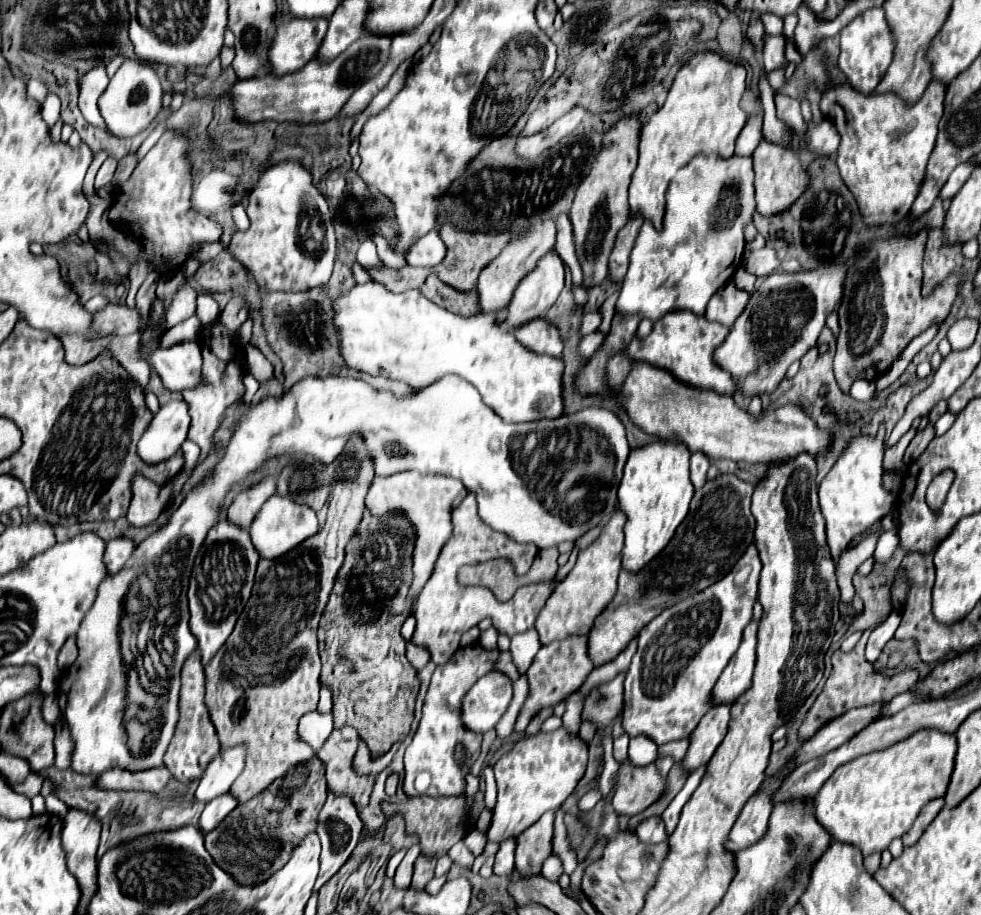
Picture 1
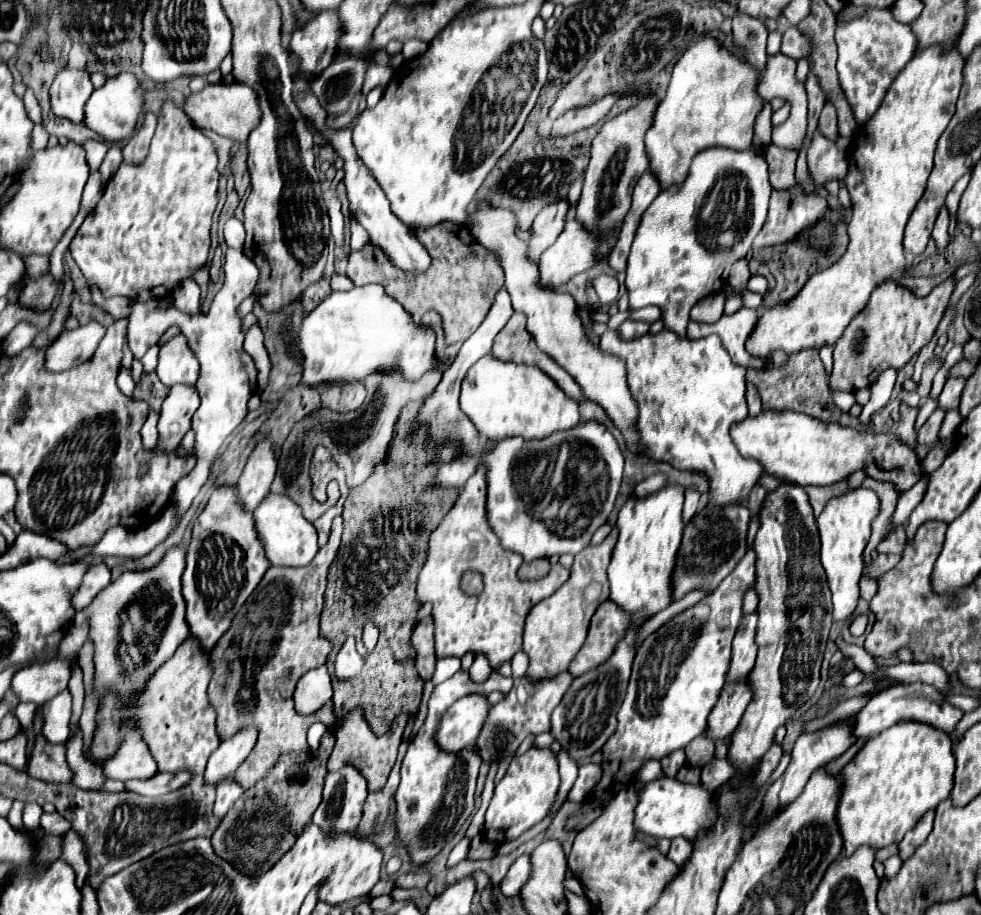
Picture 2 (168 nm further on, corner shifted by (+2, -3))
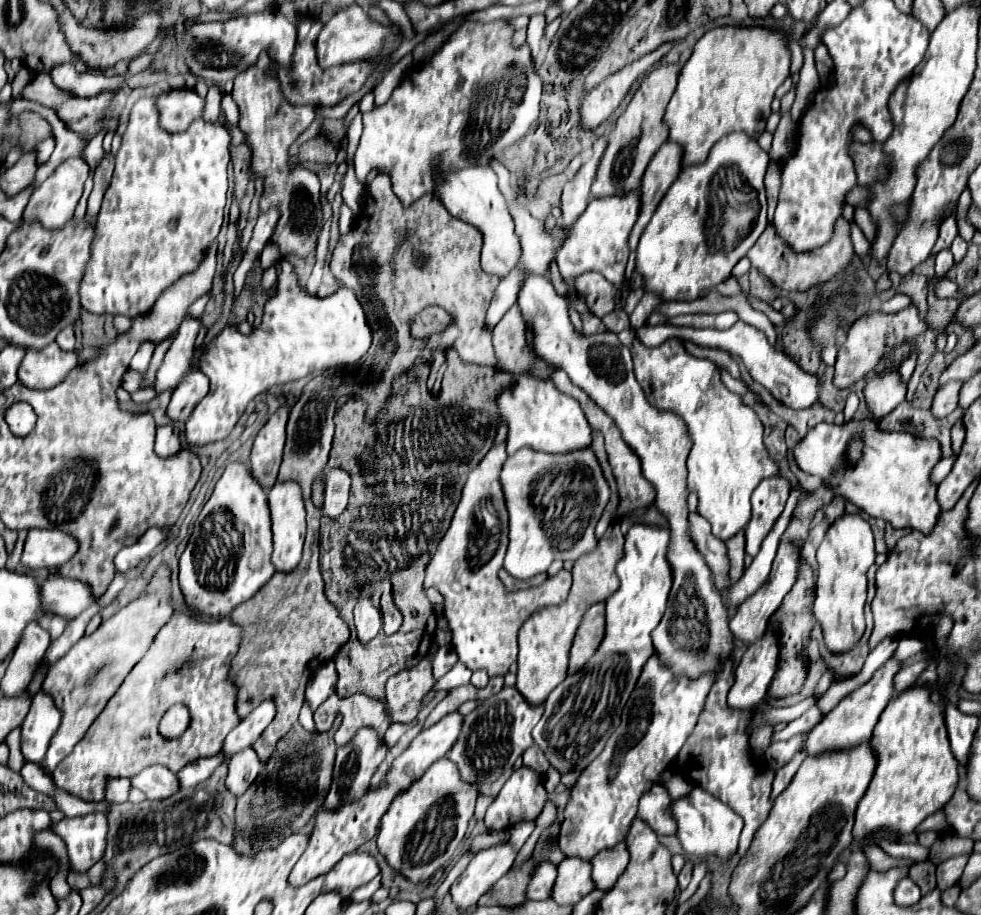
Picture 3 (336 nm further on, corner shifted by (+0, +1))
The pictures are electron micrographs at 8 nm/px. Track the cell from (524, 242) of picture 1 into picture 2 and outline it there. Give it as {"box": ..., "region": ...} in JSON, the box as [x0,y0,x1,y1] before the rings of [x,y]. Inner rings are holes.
{"box":[528,201,568,261],"region":[[[556,201],[544,207],[538,217],[534,219],[530,227],[530,239],[528,239],[528,259],[538,261],[540,255],[556,241],[556,237],[562,233],[568,213],[568,201]]]}

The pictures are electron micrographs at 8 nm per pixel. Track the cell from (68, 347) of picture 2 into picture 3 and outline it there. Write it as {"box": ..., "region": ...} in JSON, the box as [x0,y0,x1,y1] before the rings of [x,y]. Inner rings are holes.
{"box":[18,343,78,389],"region":[[[56,343],[44,349],[30,349],[20,367],[18,381],[28,389],[50,389],[58,385],[74,367],[78,365],[78,355],[74,351],[66,353]]]}

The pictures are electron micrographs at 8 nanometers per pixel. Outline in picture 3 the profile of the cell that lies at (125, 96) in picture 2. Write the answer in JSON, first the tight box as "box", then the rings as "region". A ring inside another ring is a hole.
{"box":[54,91,112,135],"region":[[[104,91],[96,97],[88,99],[68,99],[66,103],[60,103],[54,107],[56,115],[66,123],[66,127],[78,135],[86,133],[92,125],[100,123],[102,109],[110,107],[112,93]]]}

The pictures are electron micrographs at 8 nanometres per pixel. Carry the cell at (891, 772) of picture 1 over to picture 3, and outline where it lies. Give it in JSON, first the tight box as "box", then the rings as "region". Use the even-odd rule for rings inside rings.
{"box":[854,685,958,845],"region":[[[926,685],[908,689],[888,703],[888,707],[882,711],[880,721],[874,729],[872,749],[876,751],[878,765],[876,765],[876,773],[870,781],[870,787],[868,787],[866,795],[862,797],[858,811],[856,811],[854,845],[858,845],[868,833],[872,833],[880,827],[898,831],[900,835],[912,833],[928,815],[940,811],[952,799],[956,785],[958,785],[958,761],[952,755],[950,745],[948,745],[944,709],[942,709],[942,705],[938,705],[930,699],[930,689]]]}

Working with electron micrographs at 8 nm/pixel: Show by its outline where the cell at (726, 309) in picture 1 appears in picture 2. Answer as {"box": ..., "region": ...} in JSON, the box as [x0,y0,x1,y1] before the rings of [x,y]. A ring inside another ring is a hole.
{"box":[688,307,766,369],"region":[[[742,307],[732,315],[724,313],[716,323],[692,321],[688,325],[688,337],[700,339],[700,337],[708,337],[708,335],[716,333],[724,341],[724,347],[728,349],[732,361],[736,361],[738,365],[744,365],[744,367],[764,369],[766,361],[760,361],[760,359],[748,355],[746,349],[744,349],[744,341],[746,341],[748,333],[752,331],[752,325],[756,323],[756,317],[758,317],[756,311]]]}

